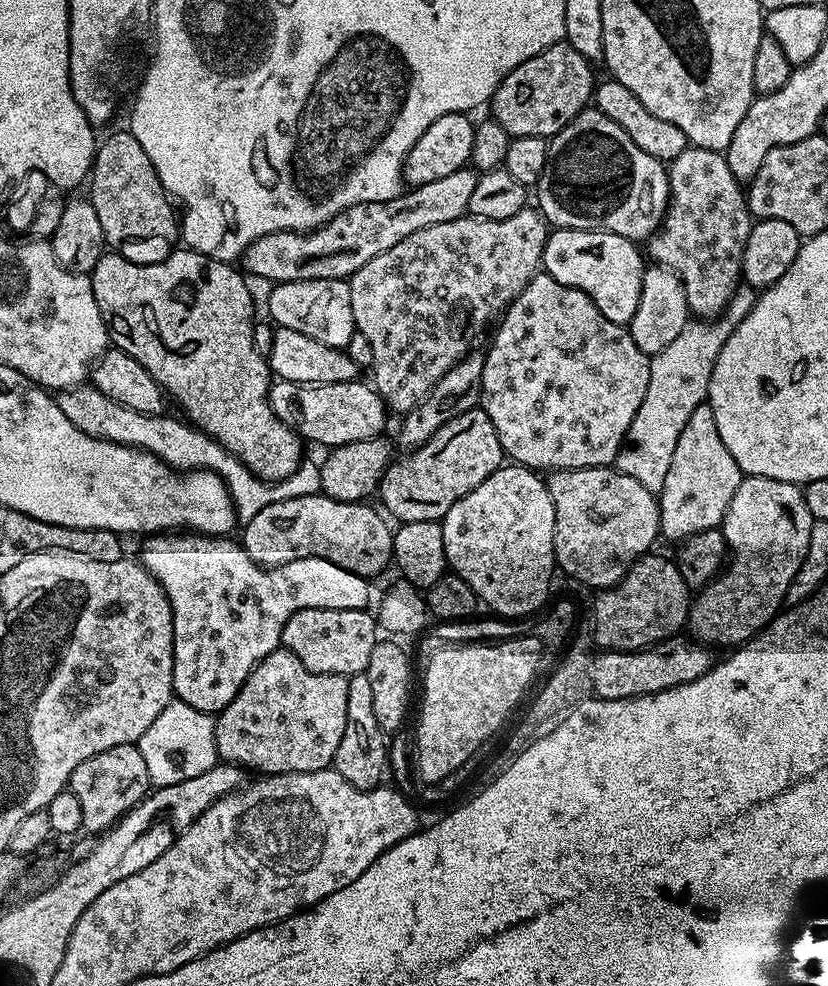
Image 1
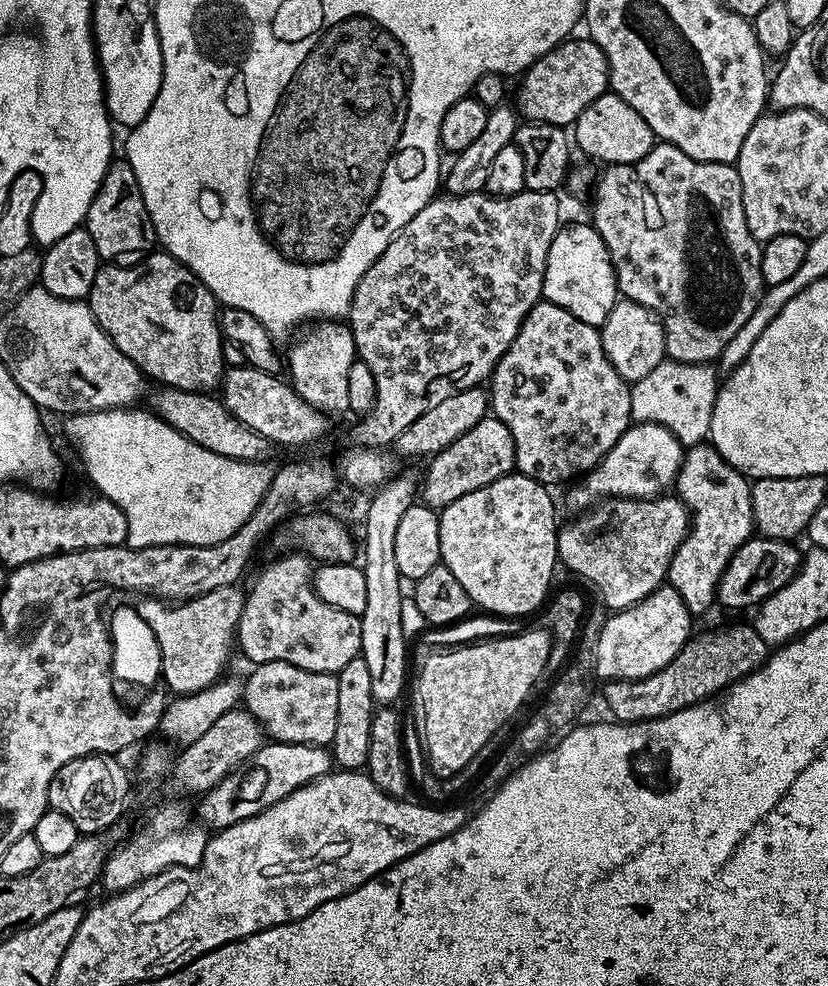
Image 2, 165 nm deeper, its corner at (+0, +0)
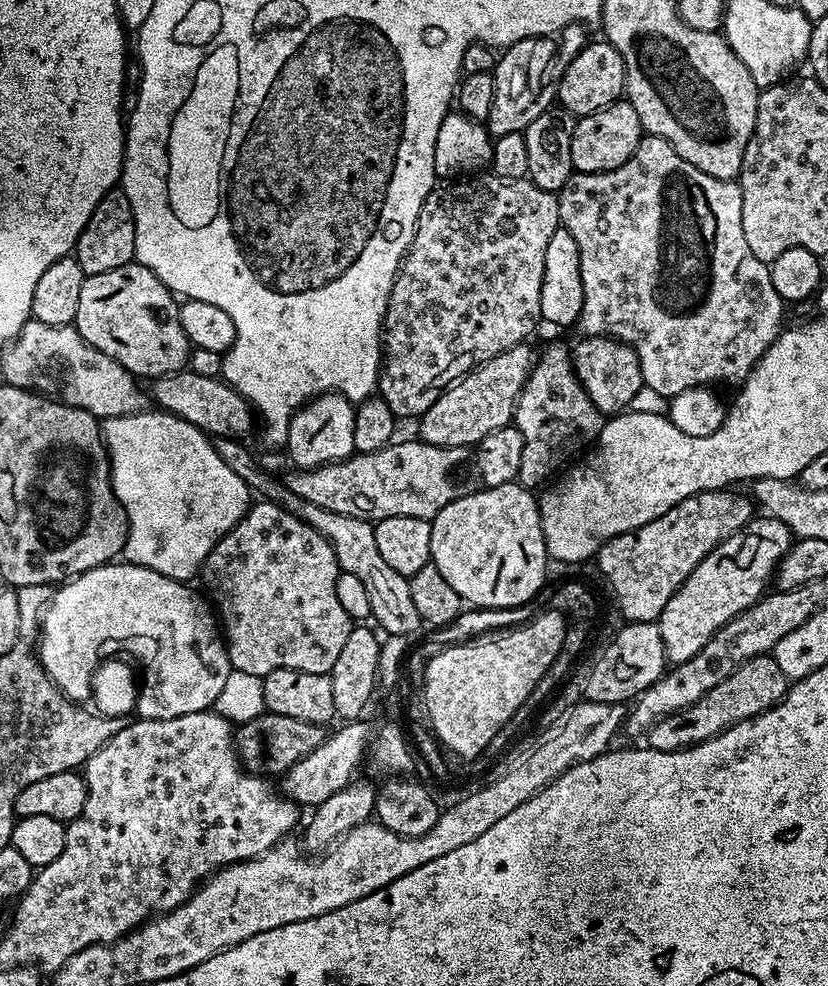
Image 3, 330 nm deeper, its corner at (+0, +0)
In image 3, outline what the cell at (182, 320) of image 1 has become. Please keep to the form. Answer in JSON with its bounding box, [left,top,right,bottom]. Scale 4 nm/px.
[74,262,190,378]

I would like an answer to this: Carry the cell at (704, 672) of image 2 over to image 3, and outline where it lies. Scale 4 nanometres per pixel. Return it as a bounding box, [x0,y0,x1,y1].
[647,654,790,752]

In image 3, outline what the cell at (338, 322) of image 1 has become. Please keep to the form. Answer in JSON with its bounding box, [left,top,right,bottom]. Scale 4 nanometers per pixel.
[286,392,356,469]

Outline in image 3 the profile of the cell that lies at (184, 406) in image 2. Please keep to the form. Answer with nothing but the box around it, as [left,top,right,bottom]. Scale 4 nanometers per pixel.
[282,438,466,522]

